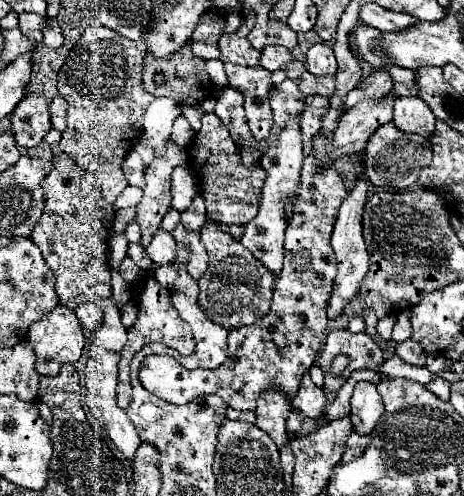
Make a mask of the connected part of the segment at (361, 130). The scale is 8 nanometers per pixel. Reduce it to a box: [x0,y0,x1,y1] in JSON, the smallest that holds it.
[312,93,396,167]

